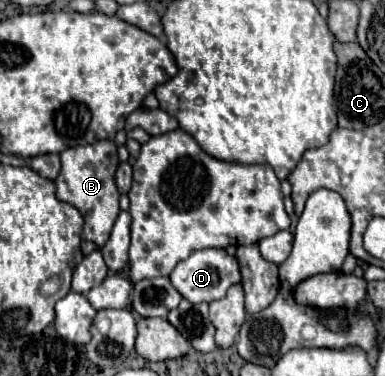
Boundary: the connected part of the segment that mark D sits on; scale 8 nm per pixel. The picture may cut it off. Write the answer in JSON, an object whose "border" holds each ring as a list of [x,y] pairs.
{"border":[[[198,249],[188,259],[180,261],[174,271],[170,273],[172,285],[180,291],[184,299],[190,303],[202,303],[202,301],[214,301],[226,295],[228,287],[240,281],[238,261],[236,257],[230,257],[224,249]]]}

